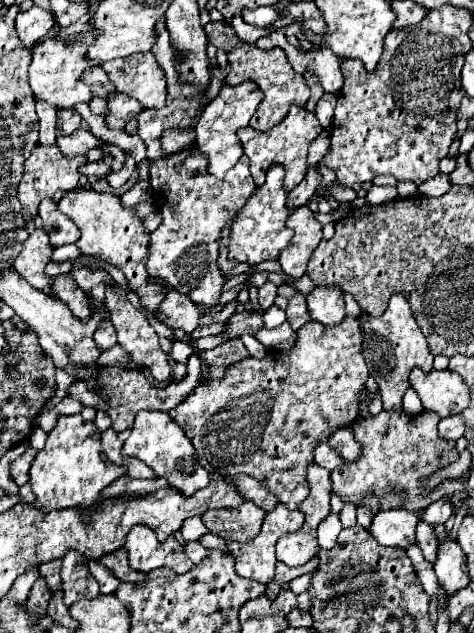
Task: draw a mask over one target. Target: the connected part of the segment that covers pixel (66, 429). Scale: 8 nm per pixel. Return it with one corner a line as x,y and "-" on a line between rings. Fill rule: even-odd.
81,415
59,417
55,429
47,437
47,445
37,453
29,471
37,505
43,511
67,509
75,505
89,507
99,501
101,491
123,473
127,473
127,467
117,467
103,461
101,433
93,421
83,421

